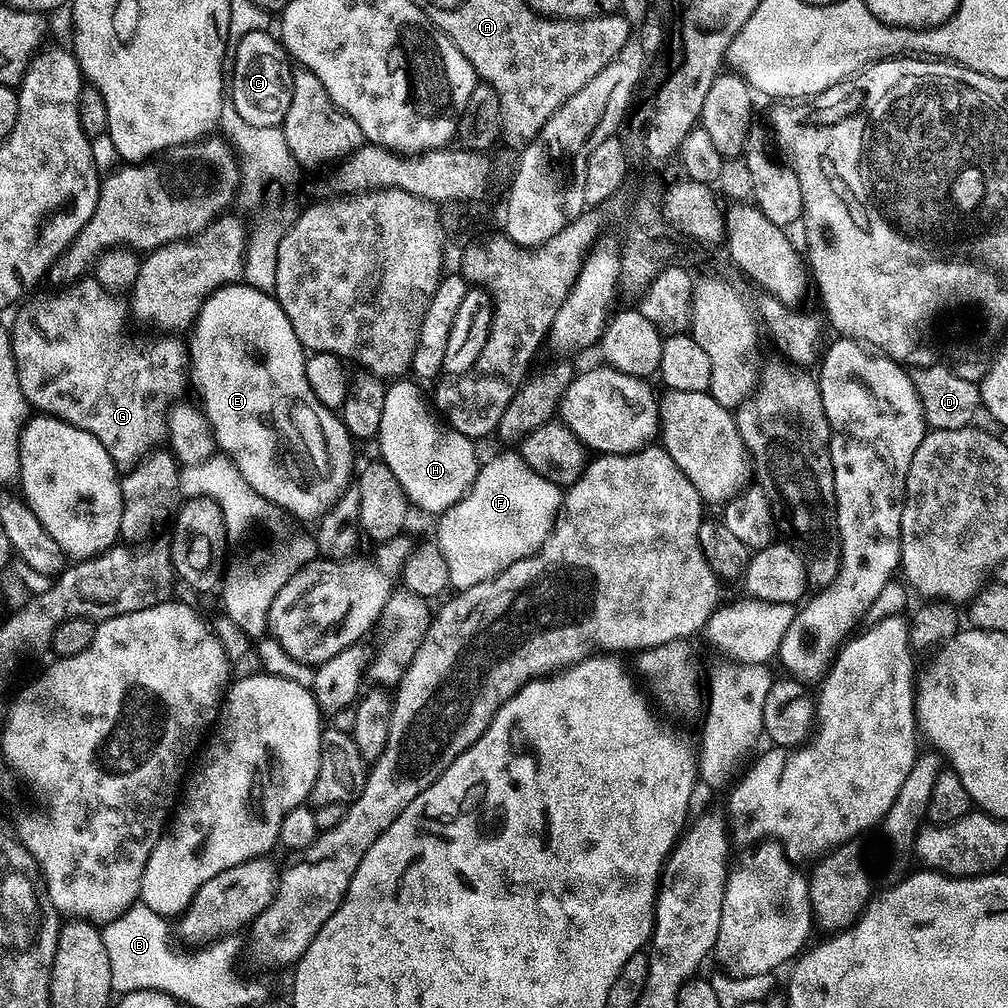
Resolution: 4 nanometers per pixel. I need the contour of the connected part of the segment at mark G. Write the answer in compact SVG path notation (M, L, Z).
M90 278L49 296L25 299L10 323L10 335L18 386L22 386L29 405L37 413L57 416L70 426L78 426L78 430L94 434L106 446L106 454L110 454L117 469L127 470L167 441L168 412L190 384L190 348L176 334L160 336L149 344L136 344L135 338L128 336L129 305L116 296L119 295L98 279Z

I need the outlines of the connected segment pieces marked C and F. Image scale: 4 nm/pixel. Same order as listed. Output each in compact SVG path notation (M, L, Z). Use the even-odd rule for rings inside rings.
M271 31L250 32L238 42L237 56L234 58L234 70L230 75L230 102L246 122L252 126L280 126L286 118L286 110L290 110L292 97L293 61L283 44Z
M504 450L497 456L485 459L470 488L466 492L464 513L453 524L444 524L440 528L438 543L448 560L450 570L449 585L459 590L469 588L478 582L494 578L503 568L509 568L515 560L536 551L552 532L556 517L562 512L562 488L536 473L527 465L523 457L512 450Z

